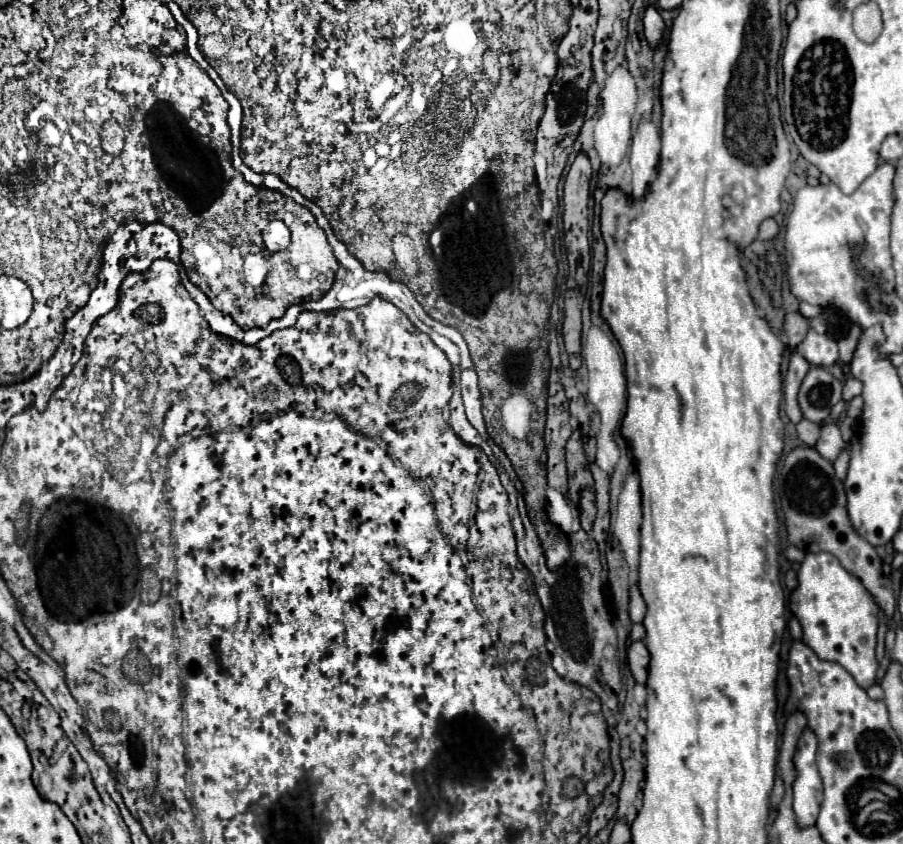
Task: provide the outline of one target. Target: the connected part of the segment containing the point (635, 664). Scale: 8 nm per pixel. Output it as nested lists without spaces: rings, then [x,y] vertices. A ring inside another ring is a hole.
[[[635,641],[629,651],[627,651],[627,657],[629,657],[629,669],[635,677],[637,683],[645,685],[647,683],[647,665],[651,661],[651,653],[647,653],[647,647],[643,641]]]

